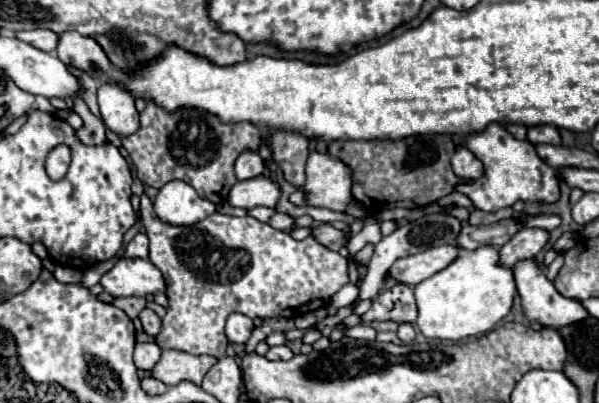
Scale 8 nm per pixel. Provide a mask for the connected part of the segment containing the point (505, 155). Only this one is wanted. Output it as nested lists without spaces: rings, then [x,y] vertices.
[[[490,123],[480,133],[468,133],[464,137],[464,147],[468,151],[472,151],[484,163],[484,177],[476,179],[474,183],[456,185],[456,191],[466,195],[474,203],[476,209],[498,211],[502,207],[514,205],[520,199],[554,203],[560,197],[556,169],[552,169],[538,157],[536,149],[530,141],[518,141],[504,129],[504,125]]]

